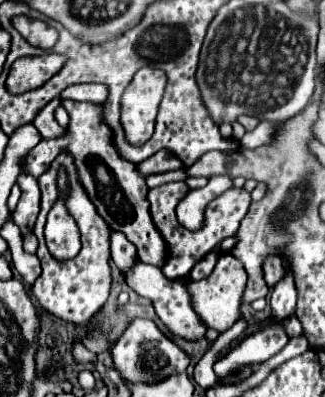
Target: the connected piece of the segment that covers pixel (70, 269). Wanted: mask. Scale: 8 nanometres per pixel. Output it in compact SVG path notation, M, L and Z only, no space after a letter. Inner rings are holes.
M59 155L51 163L49 171L45 171L39 177L39 189L41 189L41 213L37 217L33 233L37 235L37 241L39 241L37 257L41 259L43 273L33 283L33 295L39 299L41 307L47 309L49 313L53 313L53 315L57 315L61 319L73 321L73 323L85 323L85 321L89 321L89 317L109 297L109 285L111 285L111 273L109 273L109 235L107 235L109 227L101 219L101 215L95 211L95 205L87 199L87 193L83 191L83 186L78 181L77 168L71 155ZM59 166L66 167L69 174L70 191L67 199L65 199L65 207L67 207L69 215L73 215L77 225L79 225L81 245L83 245L79 255L75 259L69 259L67 263L57 263L57 259L51 259L51 255L49 255L49 251L45 247L45 239L43 239L43 227L46 224L47 213L49 213L49 209L55 205L55 201L61 195L59 187L57 187Z

